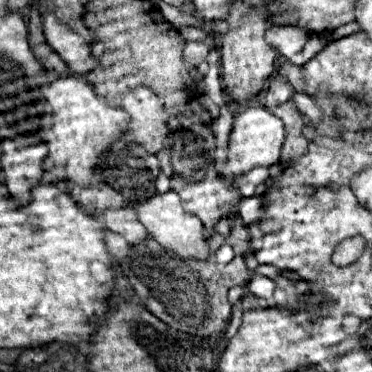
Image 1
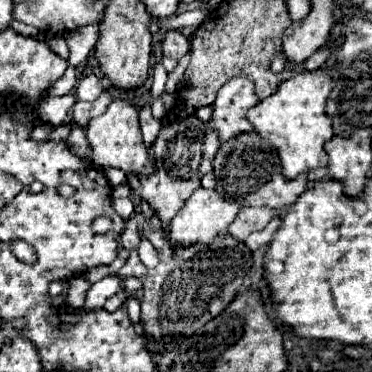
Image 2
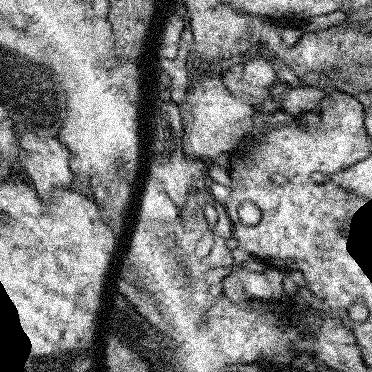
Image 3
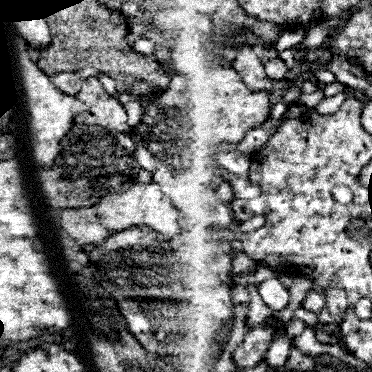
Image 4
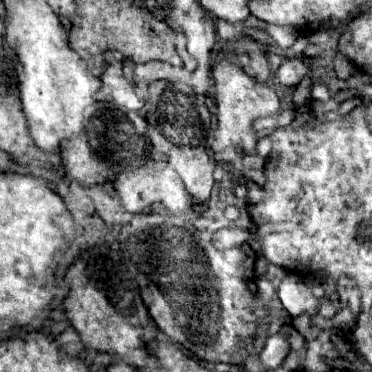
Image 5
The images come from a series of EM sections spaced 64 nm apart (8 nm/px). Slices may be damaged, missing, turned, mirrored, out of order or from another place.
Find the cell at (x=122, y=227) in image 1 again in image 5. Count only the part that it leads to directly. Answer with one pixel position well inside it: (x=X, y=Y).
(x=106, y=202)

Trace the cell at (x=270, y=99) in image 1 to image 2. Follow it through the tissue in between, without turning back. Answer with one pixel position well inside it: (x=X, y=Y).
(x=90, y=87)

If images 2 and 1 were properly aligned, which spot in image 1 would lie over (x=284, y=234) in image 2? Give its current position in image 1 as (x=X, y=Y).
(x=87, y=234)

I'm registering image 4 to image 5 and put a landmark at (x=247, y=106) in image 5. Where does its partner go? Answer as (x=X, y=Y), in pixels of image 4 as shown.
(x=235, y=100)

